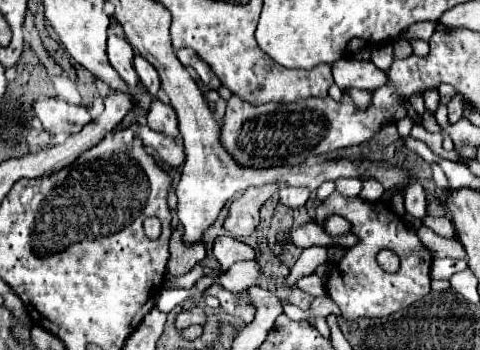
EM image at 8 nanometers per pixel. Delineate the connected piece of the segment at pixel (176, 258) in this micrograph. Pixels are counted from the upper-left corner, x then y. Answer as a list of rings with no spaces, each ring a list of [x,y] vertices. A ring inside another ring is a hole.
[[[174,229],[170,239],[170,259],[166,265],[166,281],[186,275],[194,265],[198,265],[204,259],[204,255],[206,251],[202,243],[186,247],[182,241],[182,229]]]

